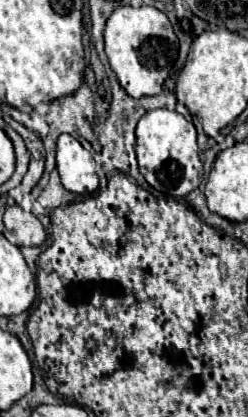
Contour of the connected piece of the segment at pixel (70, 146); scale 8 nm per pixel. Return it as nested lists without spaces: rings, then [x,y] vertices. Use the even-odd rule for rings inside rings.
[[[61,134],[57,140],[57,172],[61,184],[69,192],[91,194],[99,188],[99,176],[91,152],[69,134]]]

